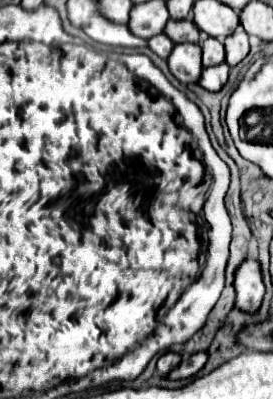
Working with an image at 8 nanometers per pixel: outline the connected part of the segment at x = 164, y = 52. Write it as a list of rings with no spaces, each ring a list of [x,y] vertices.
[[[157,34],[157,36],[149,38],[149,48],[161,58],[169,58],[171,50],[175,48],[175,42],[167,34]]]

